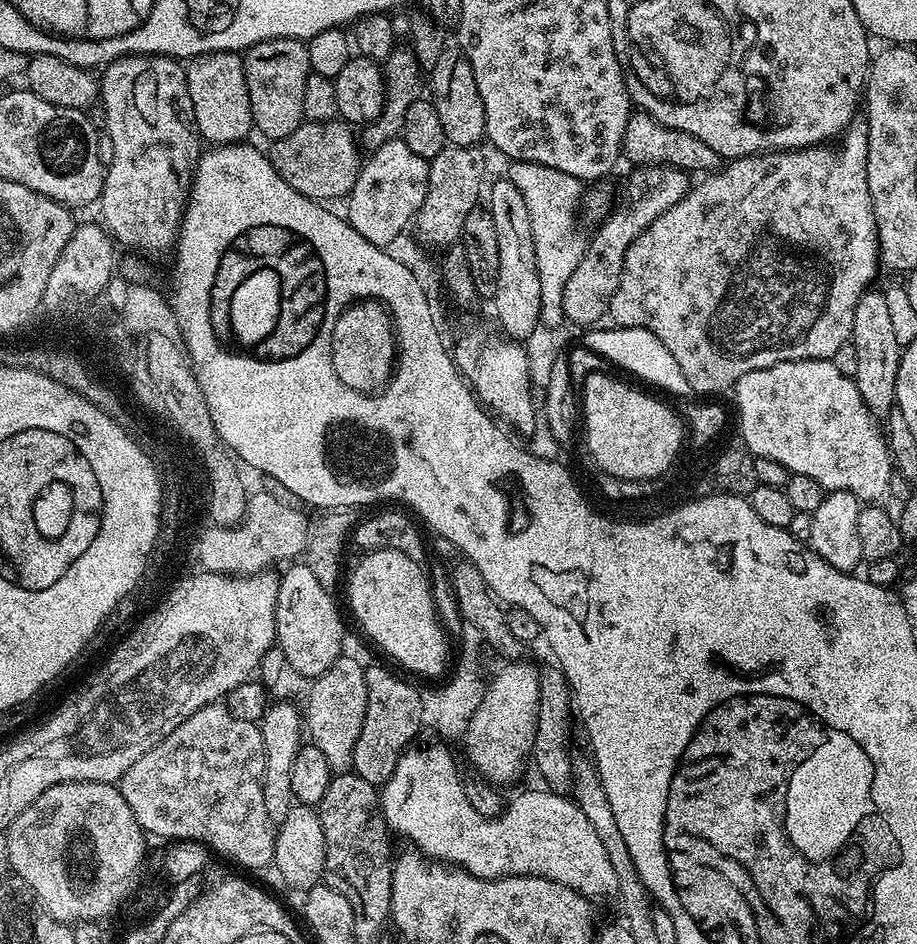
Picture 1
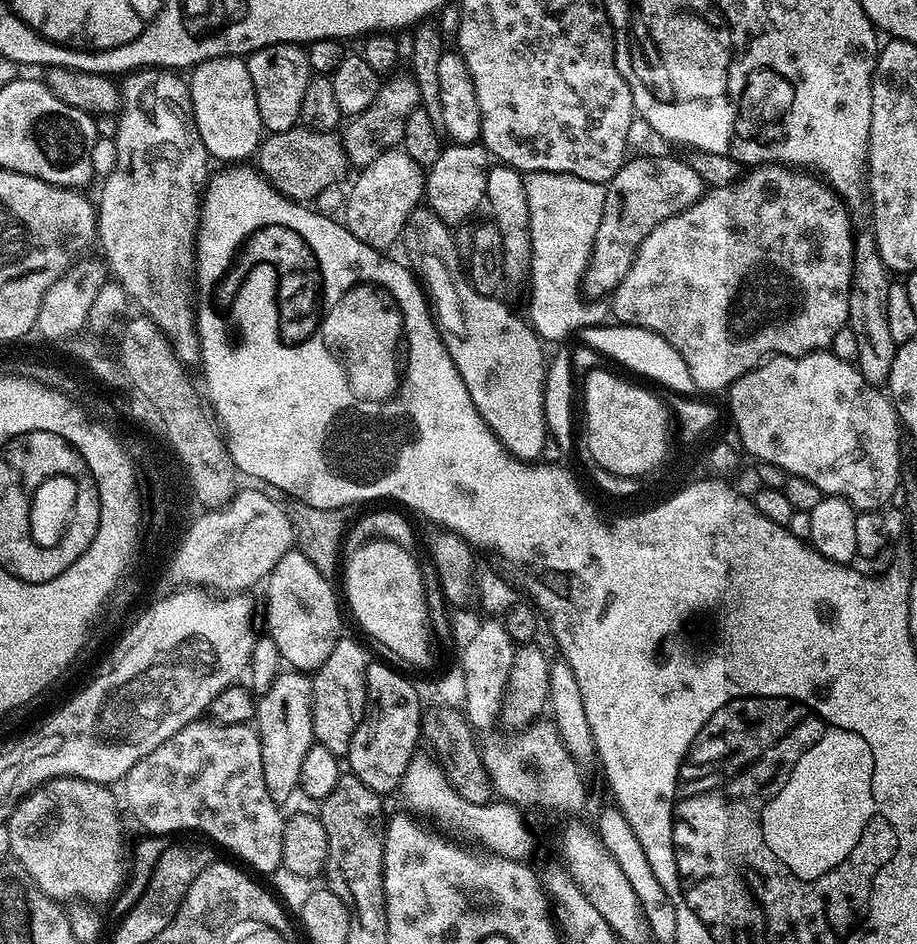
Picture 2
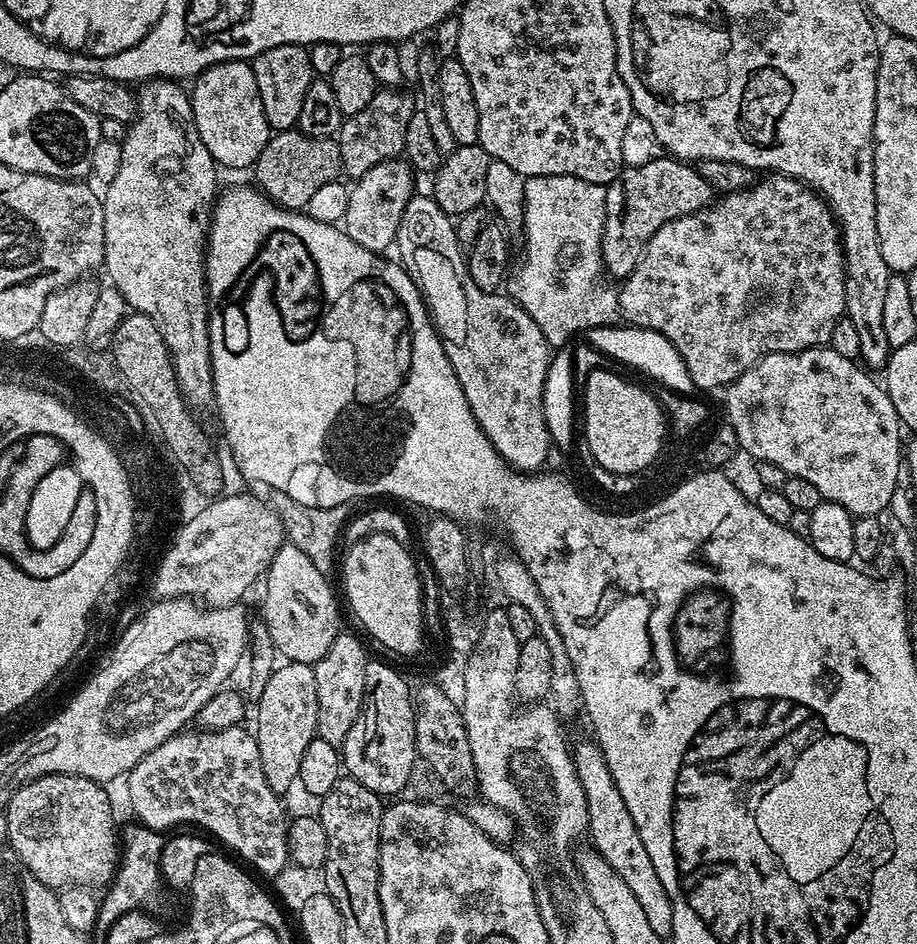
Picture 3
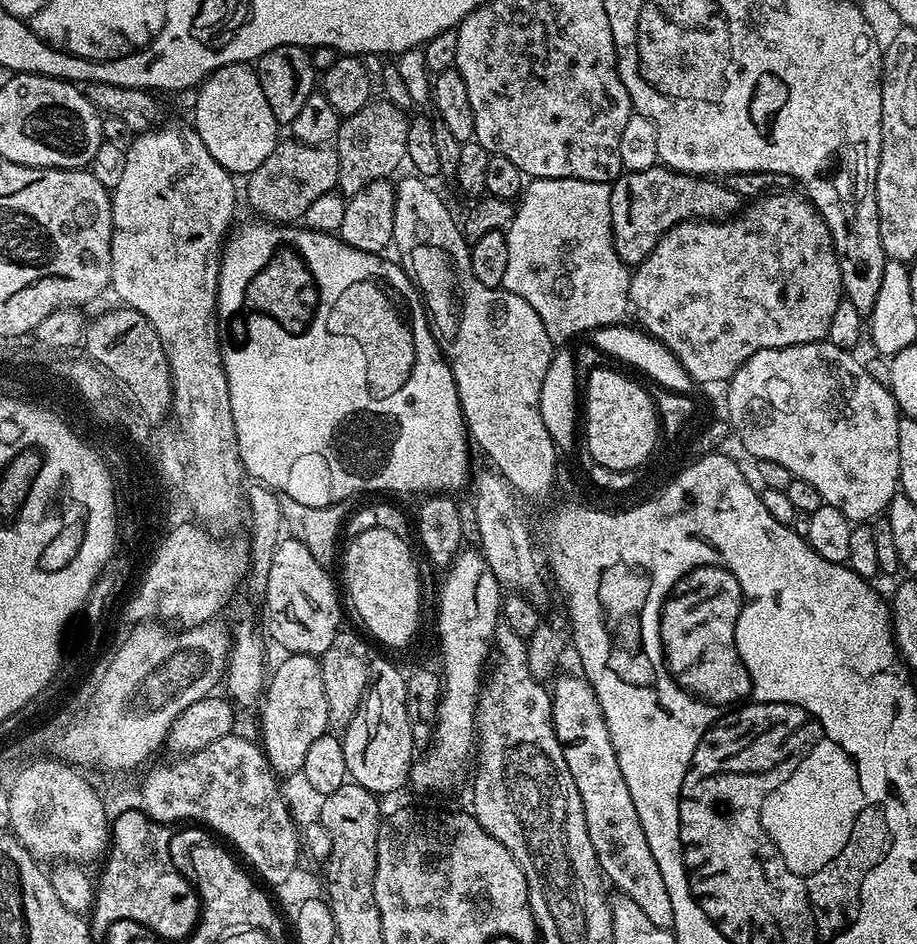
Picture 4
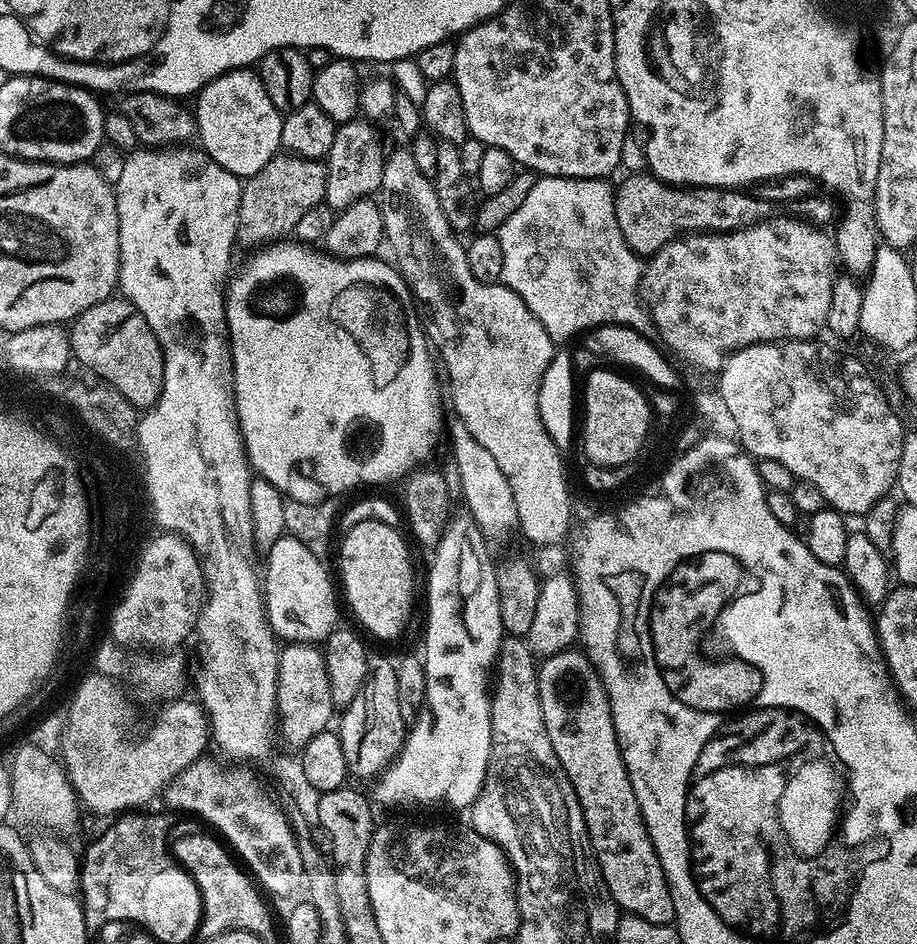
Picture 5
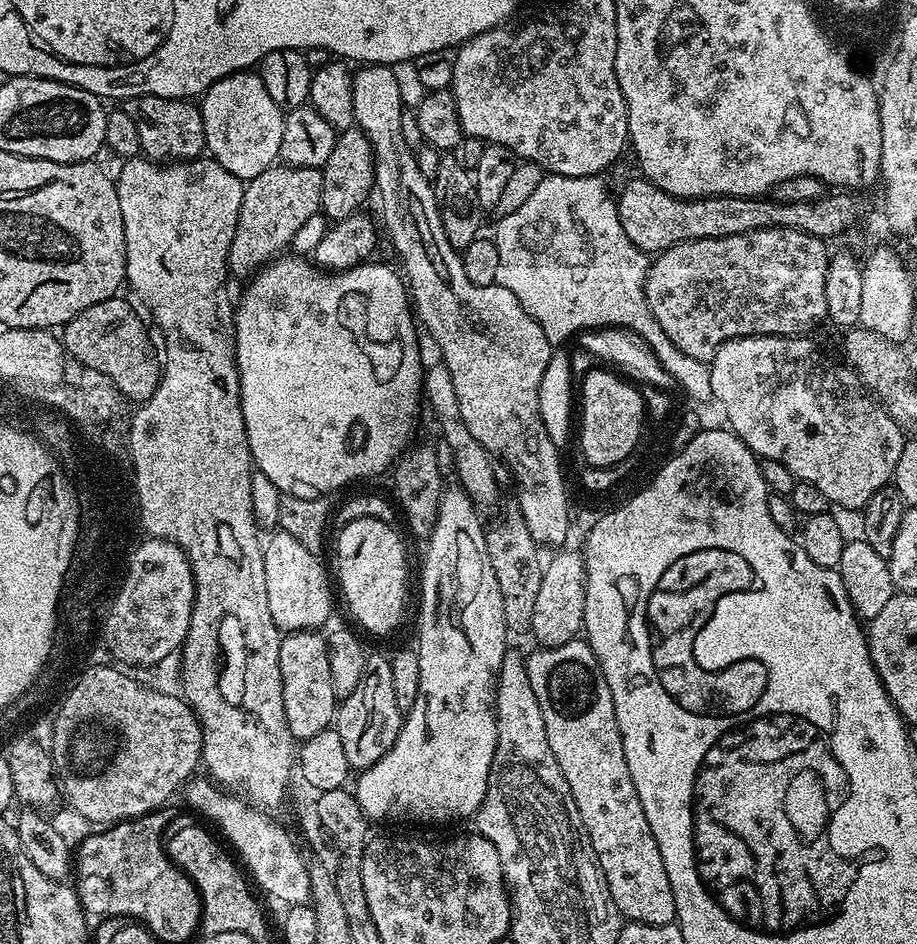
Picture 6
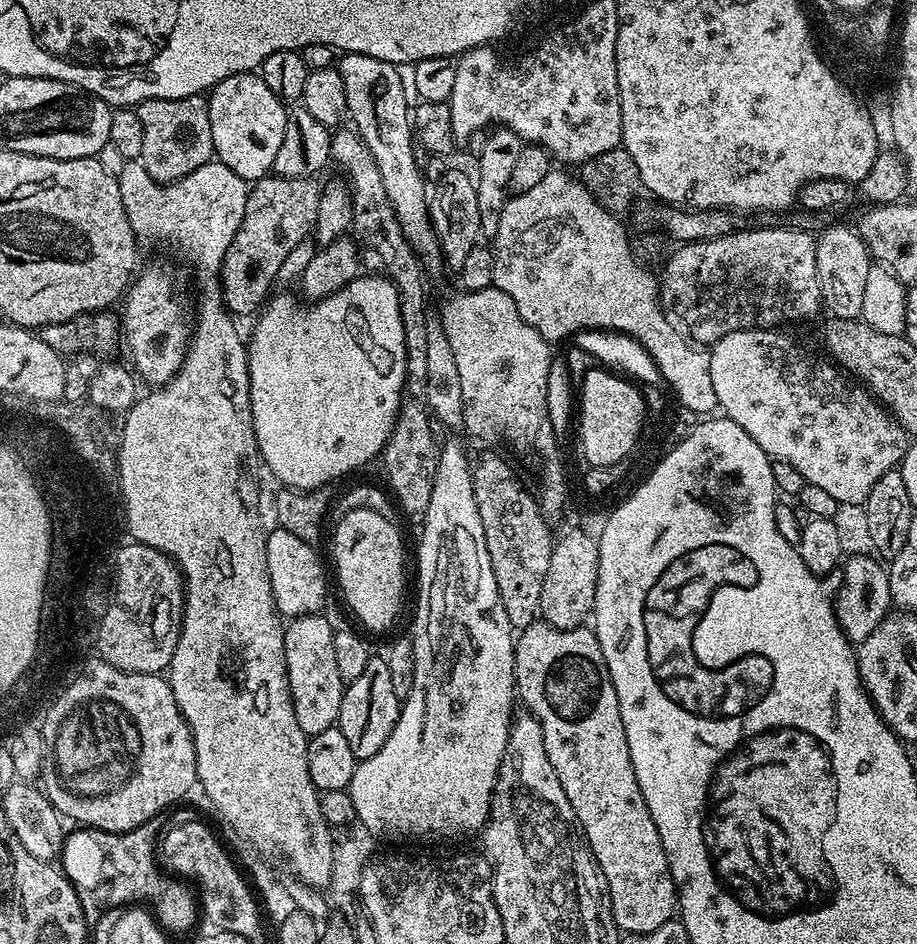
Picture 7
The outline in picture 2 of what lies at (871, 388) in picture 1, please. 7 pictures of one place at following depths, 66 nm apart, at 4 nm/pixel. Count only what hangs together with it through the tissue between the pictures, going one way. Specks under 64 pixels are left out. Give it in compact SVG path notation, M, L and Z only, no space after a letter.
M867 239L856 244L856 257L852 260L852 284L848 287L847 327L852 328L854 338L858 338L858 354L854 361L856 367L868 379L868 383L884 386L887 385L898 347L890 335L890 325L886 322L886 298L890 273L878 254L875 239Z

